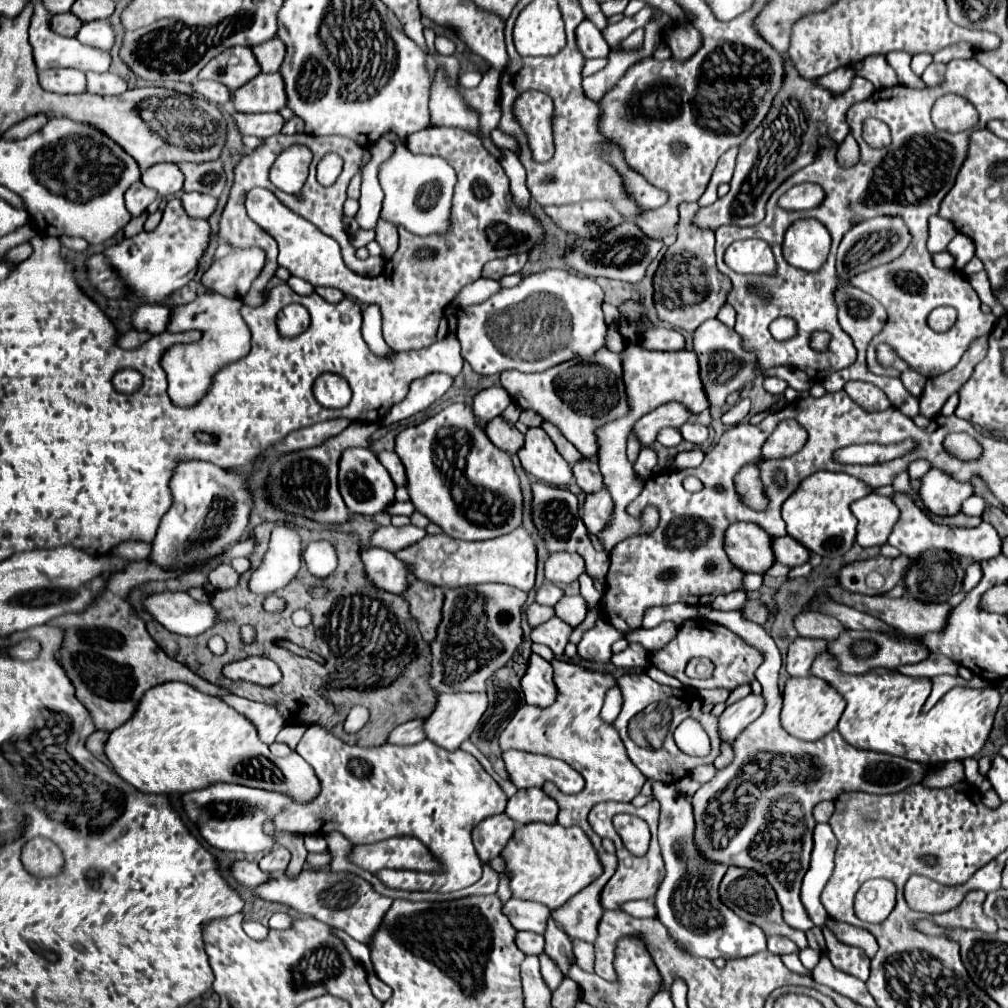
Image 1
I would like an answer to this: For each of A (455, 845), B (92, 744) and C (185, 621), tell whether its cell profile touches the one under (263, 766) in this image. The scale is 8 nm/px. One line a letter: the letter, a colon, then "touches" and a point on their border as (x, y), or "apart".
A: touches (269, 790)
B: touches (106, 743)
C: apart

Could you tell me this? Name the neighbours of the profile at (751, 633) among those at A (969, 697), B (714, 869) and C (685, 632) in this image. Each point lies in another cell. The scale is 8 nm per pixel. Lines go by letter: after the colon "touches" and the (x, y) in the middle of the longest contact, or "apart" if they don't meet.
A: touches (881, 752)
B: touches (696, 843)
C: touches (740, 638)

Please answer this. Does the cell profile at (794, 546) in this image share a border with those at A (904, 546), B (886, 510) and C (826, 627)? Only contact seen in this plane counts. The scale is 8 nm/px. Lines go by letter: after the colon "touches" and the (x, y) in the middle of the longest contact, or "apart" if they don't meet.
A: apart
B: apart
C: apart

